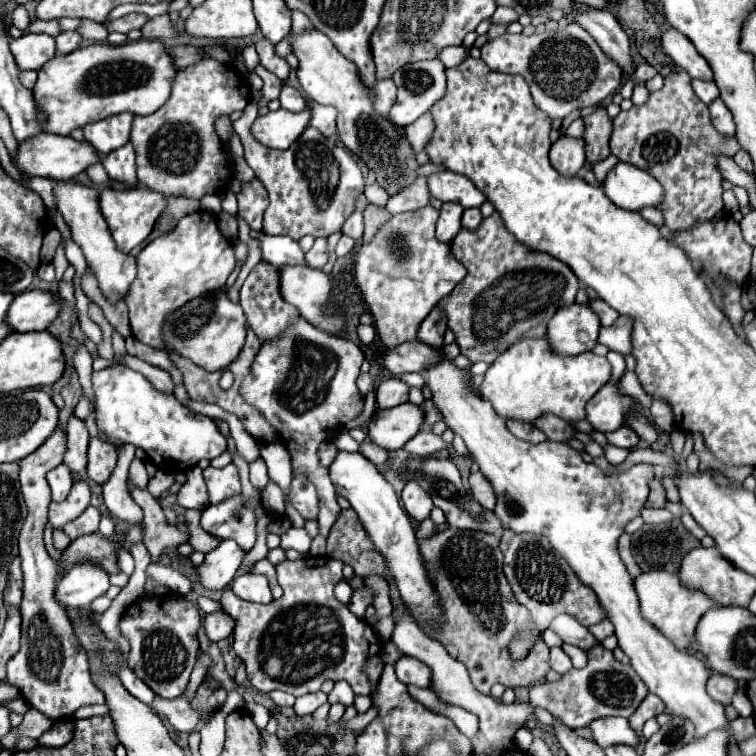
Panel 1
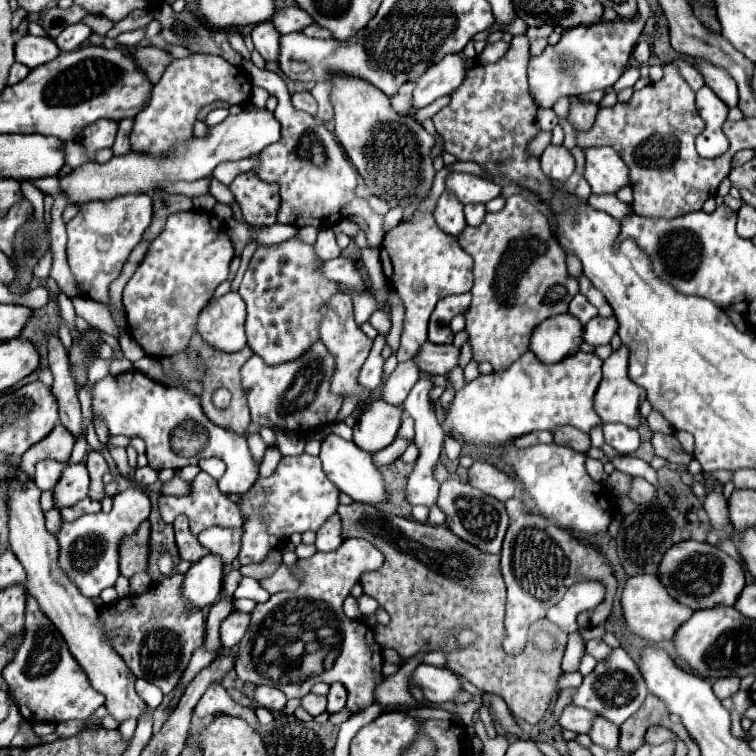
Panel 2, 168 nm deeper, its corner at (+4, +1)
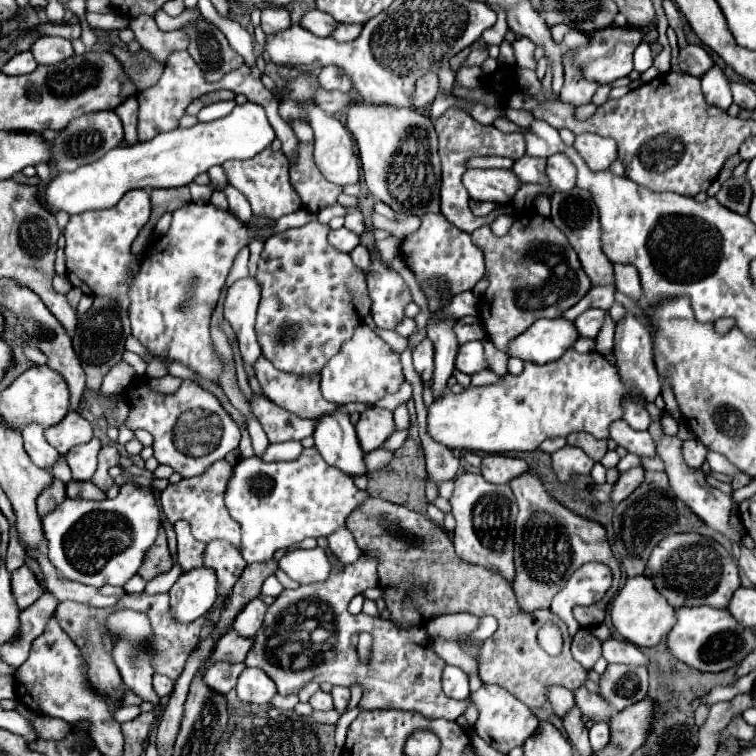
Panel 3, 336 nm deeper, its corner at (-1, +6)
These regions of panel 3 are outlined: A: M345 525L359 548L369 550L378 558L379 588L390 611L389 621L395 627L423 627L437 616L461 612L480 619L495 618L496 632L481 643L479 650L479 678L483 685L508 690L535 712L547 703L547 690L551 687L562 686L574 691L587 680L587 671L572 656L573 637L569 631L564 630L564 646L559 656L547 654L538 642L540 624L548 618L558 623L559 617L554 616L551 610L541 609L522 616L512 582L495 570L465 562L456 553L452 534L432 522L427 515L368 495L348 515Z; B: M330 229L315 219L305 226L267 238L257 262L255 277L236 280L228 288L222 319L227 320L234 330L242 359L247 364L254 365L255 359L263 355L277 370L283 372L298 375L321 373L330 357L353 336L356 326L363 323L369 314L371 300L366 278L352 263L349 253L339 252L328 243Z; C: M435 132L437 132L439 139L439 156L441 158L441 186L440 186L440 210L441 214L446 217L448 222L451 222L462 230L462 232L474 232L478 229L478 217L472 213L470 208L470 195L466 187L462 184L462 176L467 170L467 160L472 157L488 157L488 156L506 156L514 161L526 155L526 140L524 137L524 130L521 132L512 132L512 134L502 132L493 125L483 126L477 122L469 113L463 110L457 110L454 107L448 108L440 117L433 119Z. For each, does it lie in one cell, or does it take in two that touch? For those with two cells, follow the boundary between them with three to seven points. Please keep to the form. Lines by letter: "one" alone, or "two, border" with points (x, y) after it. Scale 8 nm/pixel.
A: one
B: two, border (255, 277), (260, 296), (254, 319), (254, 330), (261, 354)
C: one

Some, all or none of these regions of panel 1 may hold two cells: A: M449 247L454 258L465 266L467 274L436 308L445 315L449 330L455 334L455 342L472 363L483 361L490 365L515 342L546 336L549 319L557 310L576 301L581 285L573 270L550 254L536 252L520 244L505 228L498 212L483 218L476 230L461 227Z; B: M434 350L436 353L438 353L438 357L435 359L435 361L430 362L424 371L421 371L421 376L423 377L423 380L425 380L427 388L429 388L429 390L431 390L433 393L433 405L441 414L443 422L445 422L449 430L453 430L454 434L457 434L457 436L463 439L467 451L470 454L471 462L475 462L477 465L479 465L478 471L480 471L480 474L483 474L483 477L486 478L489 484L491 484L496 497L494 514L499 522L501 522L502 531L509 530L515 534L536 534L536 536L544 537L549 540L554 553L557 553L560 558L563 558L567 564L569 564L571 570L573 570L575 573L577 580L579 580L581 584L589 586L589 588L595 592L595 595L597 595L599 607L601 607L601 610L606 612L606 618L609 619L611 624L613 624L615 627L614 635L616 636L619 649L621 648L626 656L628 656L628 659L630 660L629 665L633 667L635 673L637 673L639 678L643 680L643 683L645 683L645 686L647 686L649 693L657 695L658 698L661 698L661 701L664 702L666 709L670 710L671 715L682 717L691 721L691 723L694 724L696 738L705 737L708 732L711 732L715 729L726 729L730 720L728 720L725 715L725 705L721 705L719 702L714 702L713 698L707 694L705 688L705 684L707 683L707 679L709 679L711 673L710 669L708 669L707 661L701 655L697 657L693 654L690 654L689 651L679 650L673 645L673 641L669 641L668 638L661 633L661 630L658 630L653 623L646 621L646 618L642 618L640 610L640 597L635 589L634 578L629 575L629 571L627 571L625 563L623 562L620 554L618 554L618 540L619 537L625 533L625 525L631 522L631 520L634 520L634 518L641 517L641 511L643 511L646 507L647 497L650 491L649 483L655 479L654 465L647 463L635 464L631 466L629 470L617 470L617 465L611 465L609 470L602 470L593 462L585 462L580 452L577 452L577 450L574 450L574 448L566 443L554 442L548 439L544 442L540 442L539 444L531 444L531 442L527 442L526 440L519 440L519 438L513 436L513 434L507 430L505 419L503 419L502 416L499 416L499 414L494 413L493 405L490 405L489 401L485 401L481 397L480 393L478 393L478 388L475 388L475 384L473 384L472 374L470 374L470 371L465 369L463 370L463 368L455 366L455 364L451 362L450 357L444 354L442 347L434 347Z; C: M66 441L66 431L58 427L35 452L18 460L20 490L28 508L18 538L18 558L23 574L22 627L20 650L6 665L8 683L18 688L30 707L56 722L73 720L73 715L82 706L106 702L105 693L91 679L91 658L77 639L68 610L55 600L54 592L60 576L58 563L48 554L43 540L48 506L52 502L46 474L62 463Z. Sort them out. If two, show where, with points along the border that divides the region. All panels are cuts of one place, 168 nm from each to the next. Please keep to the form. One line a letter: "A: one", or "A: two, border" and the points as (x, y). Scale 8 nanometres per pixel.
A: one
B: one
C: one

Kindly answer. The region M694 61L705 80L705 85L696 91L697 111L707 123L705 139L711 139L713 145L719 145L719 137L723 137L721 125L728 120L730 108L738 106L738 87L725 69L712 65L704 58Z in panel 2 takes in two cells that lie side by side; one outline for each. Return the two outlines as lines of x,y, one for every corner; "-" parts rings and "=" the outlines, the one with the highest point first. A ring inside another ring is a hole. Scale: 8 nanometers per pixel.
696,58
694,61
697,70
702,73
705,85
708,85
727,107
733,108
738,106
738,87
733,77
725,69
712,65
705,61
704,58
=
703,85
696,91
696,108
703,121
707,123
705,139
711,139
713,145
719,145
719,137
723,137
721,125
728,120
730,107
727,107
708,85

